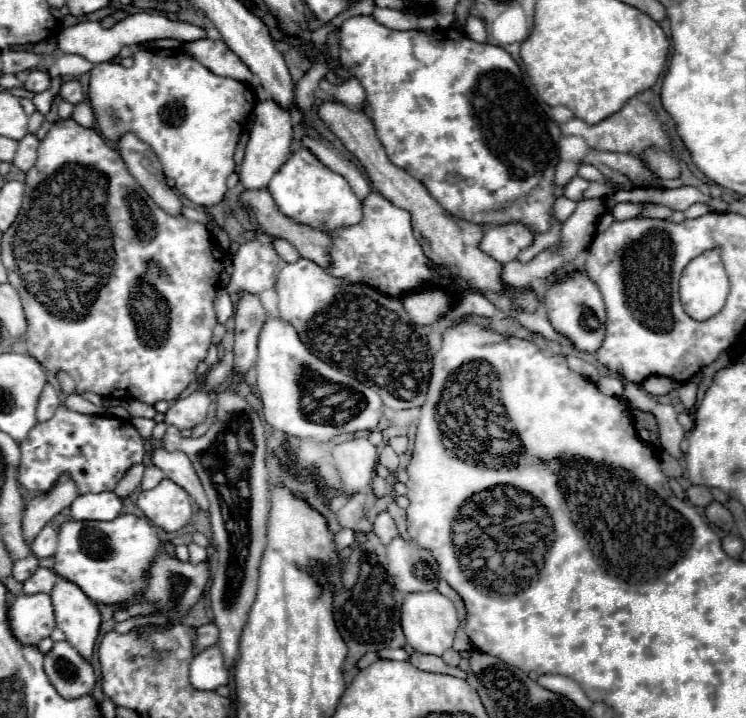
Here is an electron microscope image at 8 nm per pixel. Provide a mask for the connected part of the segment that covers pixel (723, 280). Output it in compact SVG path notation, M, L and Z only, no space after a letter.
M718 250L694 258L680 278L680 300L694 320L708 320L718 314L728 296L728 278Z

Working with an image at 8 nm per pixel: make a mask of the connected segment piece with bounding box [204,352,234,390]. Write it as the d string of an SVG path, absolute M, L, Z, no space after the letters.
M226 352L226 354L224 354L224 358L222 358L222 362L220 362L218 366L210 368L210 372L206 374L204 390L216 388L216 386L220 386L220 384L226 380L226 376L228 376L228 372L232 370L232 364L234 364L232 360L234 360L234 354L232 354L232 352Z

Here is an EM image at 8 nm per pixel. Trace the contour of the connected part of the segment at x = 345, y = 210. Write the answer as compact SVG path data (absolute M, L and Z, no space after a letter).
M300 148L286 160L286 164L282 164L282 168L270 180L268 190L272 192L280 212L296 222L310 224L320 230L336 230L356 224L362 218L362 200L358 200L350 184L326 168L308 148Z

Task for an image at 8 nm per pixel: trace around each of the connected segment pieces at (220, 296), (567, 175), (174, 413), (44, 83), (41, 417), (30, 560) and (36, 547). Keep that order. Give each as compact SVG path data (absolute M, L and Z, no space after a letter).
M220 288L216 298L214 298L214 312L216 312L216 318L218 318L220 324L226 324L232 318L232 314L234 314L232 298L228 296L228 292L224 288Z
M560 162L560 164L556 166L554 184L556 184L556 186L566 186L566 184L576 176L576 170L578 170L578 164L574 164L574 162Z
M194 390L190 396L174 400L170 404L170 410L166 412L166 424L176 426L178 430L194 428L196 424L200 424L206 418L208 406L210 406L208 392Z
M32 70L28 80L24 82L24 86L30 92L44 92L50 86L50 76L44 70Z
M46 384L44 392L40 396L40 402L38 402L38 410L36 410L38 422L50 420L50 416L54 416L58 406L60 406L60 394L58 394L56 386L54 384Z
M30 554L30 556L14 562L14 572L12 572L12 576L14 576L18 582L24 582L24 580L28 580L28 578L36 572L36 568L38 568L38 558L36 558L34 554Z
M48 524L42 528L42 532L32 542L32 552L38 558L50 558L54 556L54 550L56 550L56 530Z

